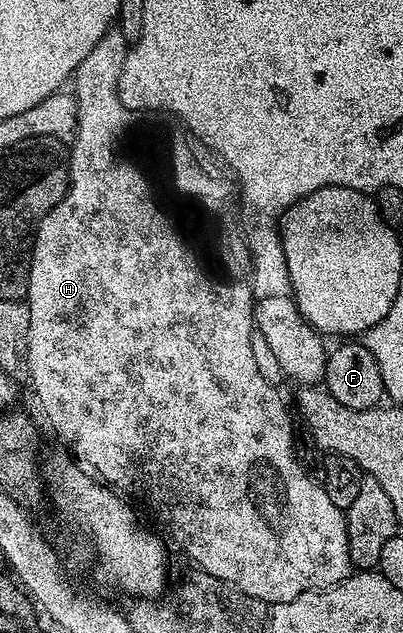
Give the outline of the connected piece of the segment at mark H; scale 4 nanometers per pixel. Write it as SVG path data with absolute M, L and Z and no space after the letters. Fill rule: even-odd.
M122 40L110 41L98 42L73 72L72 97L76 103L76 125L72 135L74 147L71 145L68 150L70 187L66 189L60 204L56 204L56 208L52 208L38 223L32 238L28 295L30 347L26 362L30 365L29 376L37 381L36 396L42 396L42 401L46 403L44 412L54 421L50 430L70 445L69 453L74 461L99 482L123 496L142 494L143 504L166 525L175 544L194 561L193 565L224 580L241 594L273 604L296 600L296 596L309 590L327 590L338 586L352 573L346 515L343 510L336 508L336 504L332 504L332 500L328 500L325 486L319 484L294 455L294 426L290 423L286 402L278 395L279 387L264 380L256 368L256 360L252 360L250 338L256 333L253 305L238 306L236 293L229 285L211 285L199 274L190 254L174 236L174 230L166 226L166 218L162 218L162 214L150 206L142 178L138 178L130 166L122 166L122 162L118 162L118 154L114 154L114 138L118 138L118 130L126 126L126 112L129 110L118 95L119 73L122 71L120 59L128 46Z

